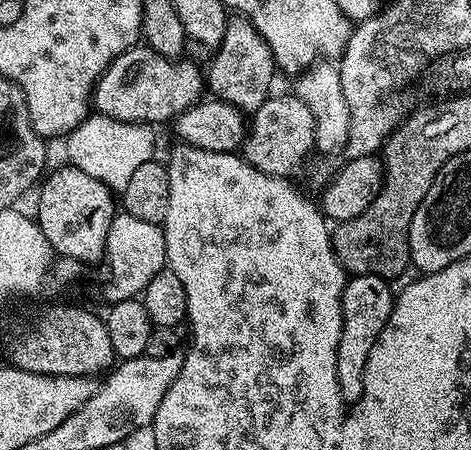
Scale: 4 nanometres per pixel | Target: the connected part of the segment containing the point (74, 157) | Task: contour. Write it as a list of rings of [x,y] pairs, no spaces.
[[[89,114],[84,121],[67,133],[68,160],[71,167],[82,170],[82,174],[90,174],[90,178],[98,178],[108,188],[123,190],[126,182],[142,162],[153,159],[156,153],[156,136],[147,124],[135,124],[125,120],[116,120],[112,116]]]

